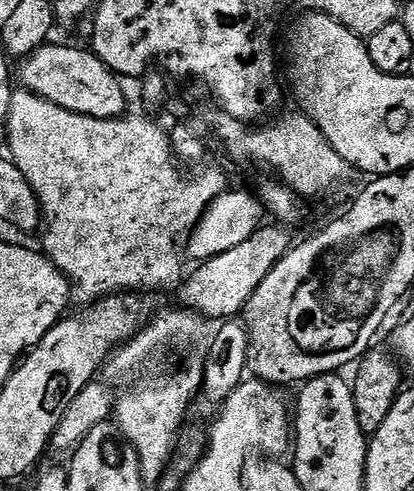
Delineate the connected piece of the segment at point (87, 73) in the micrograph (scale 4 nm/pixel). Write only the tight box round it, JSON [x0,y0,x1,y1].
[16,45,127,119]

